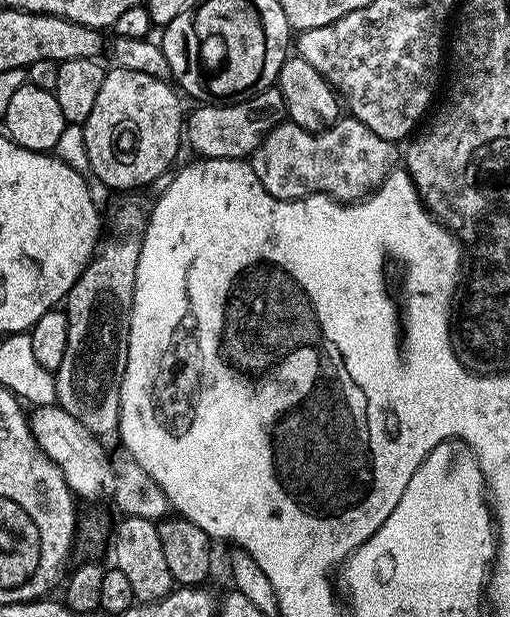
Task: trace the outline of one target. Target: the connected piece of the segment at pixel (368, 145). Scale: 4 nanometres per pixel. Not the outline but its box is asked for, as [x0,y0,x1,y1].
[251,117,398,201]

